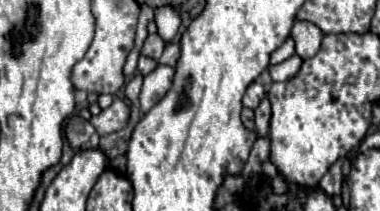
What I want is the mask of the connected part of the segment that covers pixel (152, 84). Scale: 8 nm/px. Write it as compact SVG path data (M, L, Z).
M159 64L151 74L147 74L143 78L143 88L141 88L141 96L139 96L143 112L149 112L165 96L165 92L171 88L173 74L175 74L173 66Z

